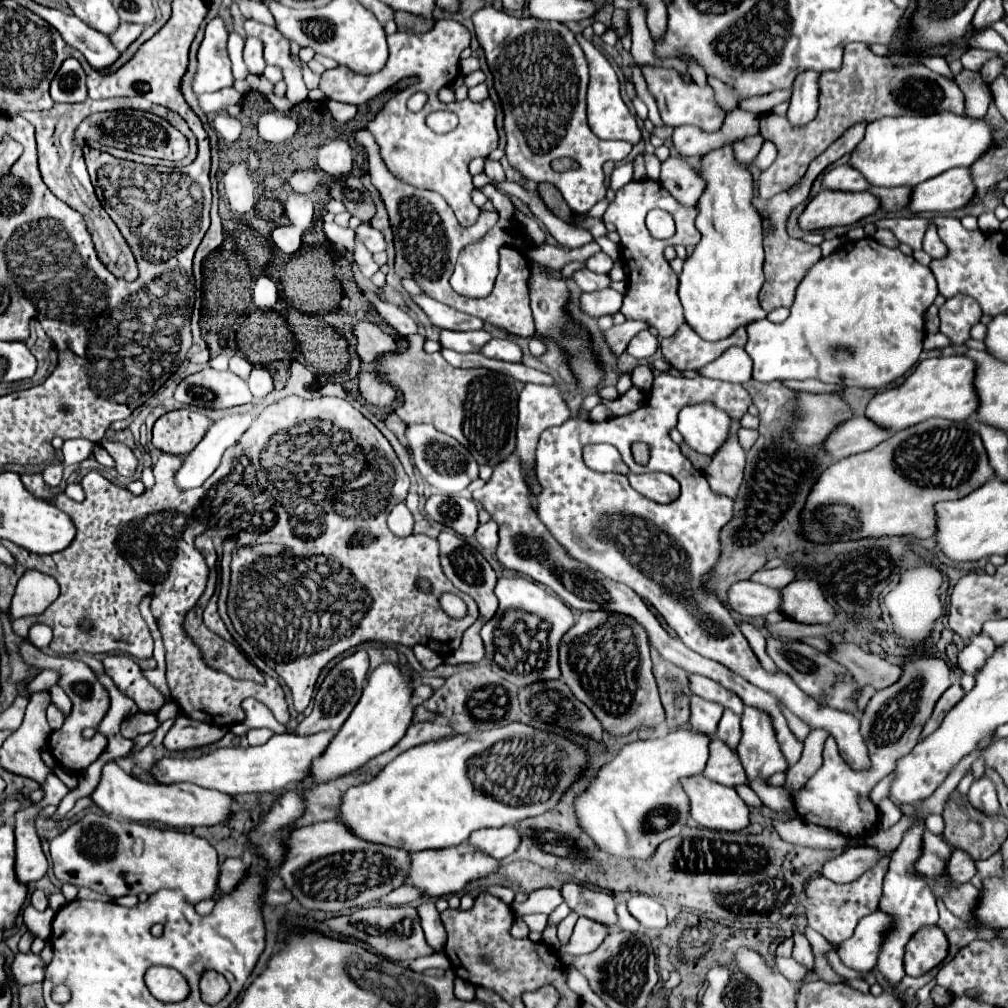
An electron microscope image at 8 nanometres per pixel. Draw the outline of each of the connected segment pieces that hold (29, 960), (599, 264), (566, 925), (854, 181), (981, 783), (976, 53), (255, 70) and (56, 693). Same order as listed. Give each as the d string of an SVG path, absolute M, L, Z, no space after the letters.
M35 953L15 955L15 959L11 963L11 977L17 985L39 983L39 981L43 981L43 975L45 975L45 969L43 969L43 961L39 959L39 955L35 955Z
M601 251L601 253L593 255L593 257L589 257L589 259L585 261L585 267L587 267L589 271L595 271L595 273L607 273L607 271L613 267L613 261L611 261L609 255L605 255L605 253Z
M569 913L561 923L559 923L559 941L561 945L567 945L569 943L569 937L571 937L571 931L575 927L575 921L577 921L577 913Z
M841 165L841 167L833 167L831 171L825 173L823 187L829 191L865 191L865 189L869 189L869 183L853 167Z
M987 775L979 777L977 781L973 781L971 789L969 789L969 801L973 807L995 815L999 813L999 801L997 801L997 791L995 785L991 783L991 779Z
M967 49L967 53L961 57L961 63L963 63L965 69L979 71L981 65L983 65L987 59L991 59L991 57L995 57L995 53L991 53L991 51L983 51L983 49Z
M247 37L245 51L243 51L243 61L245 61L249 73L253 73L253 75L261 75L263 73L265 61L263 61L263 45L261 45L259 39Z
M53 685L51 689L49 689L49 695L51 695L51 703L57 707L57 709L61 709L61 713L67 717L69 713L71 713L71 701L69 701L69 697L63 693L63 689L61 687L57 687L57 685Z

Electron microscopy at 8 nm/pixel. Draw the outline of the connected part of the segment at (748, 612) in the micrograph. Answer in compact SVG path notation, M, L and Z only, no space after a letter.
M737 581L727 591L727 605L743 617L767 615L779 609L779 591L753 581Z

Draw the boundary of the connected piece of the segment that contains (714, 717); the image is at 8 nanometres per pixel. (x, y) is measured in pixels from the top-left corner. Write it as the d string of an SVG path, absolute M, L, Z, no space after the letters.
M693 697L691 699L691 729L703 731L705 735L715 735L715 727L719 725L721 713L723 713L721 705Z

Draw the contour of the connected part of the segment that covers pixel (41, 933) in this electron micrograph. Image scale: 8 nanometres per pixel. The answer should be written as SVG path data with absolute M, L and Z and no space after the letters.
M31 905L25 907L23 911L23 921L27 925L27 929L39 937L39 939L49 939L51 935L51 921L53 921L55 911L53 909L45 909L45 911L37 911Z

